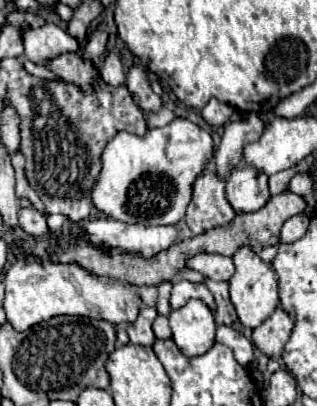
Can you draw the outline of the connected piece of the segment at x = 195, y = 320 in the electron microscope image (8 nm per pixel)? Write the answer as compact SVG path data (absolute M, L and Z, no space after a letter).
M191 299L181 309L171 311L169 325L173 341L187 357L203 355L215 343L215 319L213 311L199 299Z

